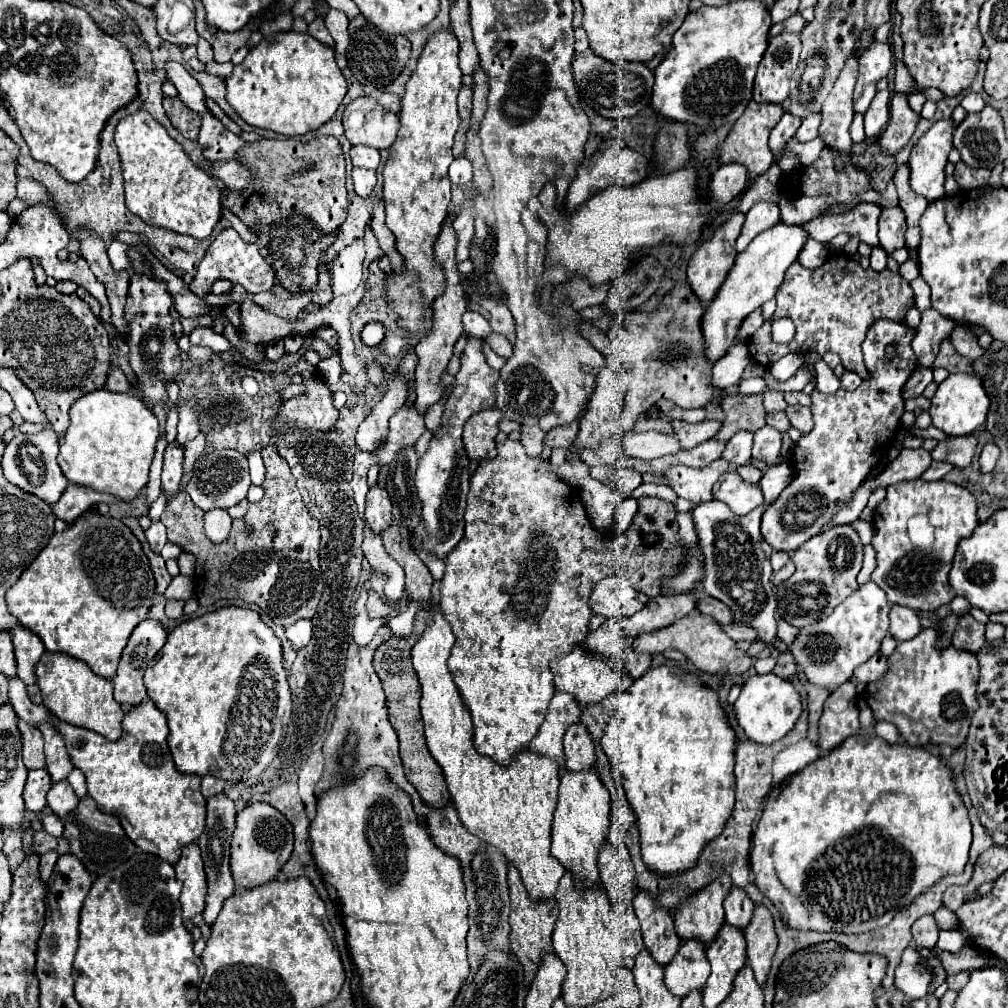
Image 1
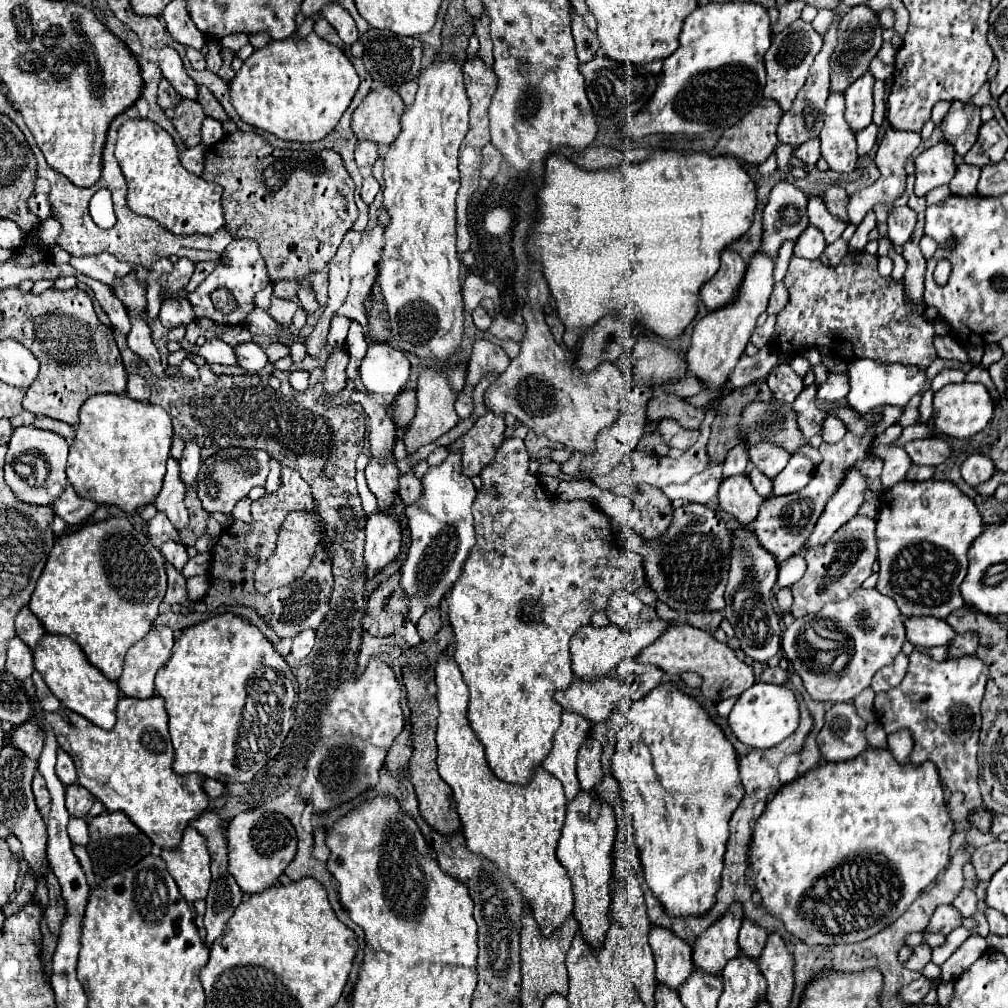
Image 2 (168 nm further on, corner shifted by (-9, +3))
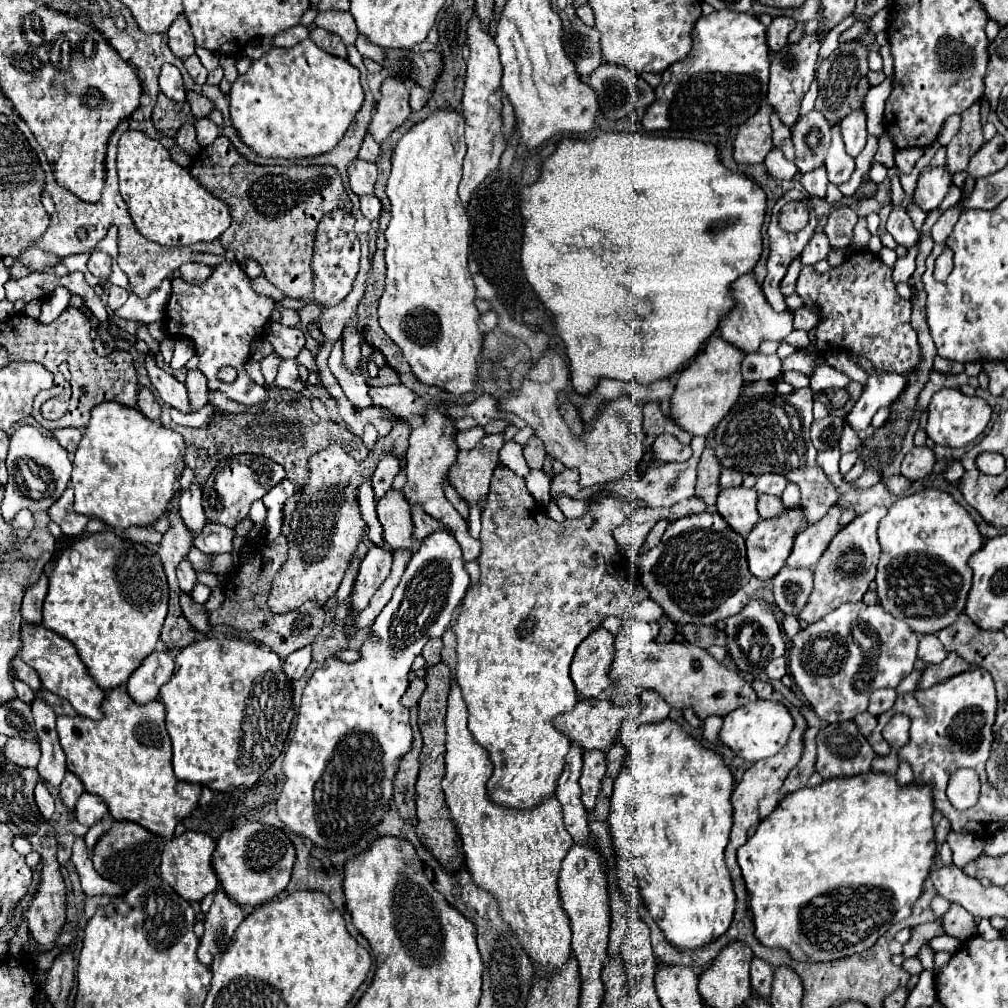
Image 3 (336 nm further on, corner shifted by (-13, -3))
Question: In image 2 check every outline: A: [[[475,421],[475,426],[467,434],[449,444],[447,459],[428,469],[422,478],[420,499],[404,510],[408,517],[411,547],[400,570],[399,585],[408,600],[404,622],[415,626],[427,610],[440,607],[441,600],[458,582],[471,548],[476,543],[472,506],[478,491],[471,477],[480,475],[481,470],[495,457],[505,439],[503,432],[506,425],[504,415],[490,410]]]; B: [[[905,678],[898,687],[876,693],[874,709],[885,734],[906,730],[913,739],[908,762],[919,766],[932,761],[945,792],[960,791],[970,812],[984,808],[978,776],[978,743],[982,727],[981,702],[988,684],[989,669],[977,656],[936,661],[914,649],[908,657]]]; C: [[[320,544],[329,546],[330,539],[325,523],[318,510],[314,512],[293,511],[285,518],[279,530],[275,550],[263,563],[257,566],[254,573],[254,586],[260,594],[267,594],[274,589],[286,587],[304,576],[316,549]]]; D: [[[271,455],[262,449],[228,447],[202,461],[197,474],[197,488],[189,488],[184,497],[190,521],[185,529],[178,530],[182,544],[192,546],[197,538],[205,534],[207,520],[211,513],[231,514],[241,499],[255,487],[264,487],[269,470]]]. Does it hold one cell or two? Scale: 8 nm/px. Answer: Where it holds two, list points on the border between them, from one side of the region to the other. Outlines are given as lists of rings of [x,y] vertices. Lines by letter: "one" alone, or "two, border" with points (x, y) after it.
A: two, border (448, 453), (456, 451), (460, 455), (461, 470), (470, 478)
B: one
C: one
D: two, border (195, 488), (201, 505), (210, 513)

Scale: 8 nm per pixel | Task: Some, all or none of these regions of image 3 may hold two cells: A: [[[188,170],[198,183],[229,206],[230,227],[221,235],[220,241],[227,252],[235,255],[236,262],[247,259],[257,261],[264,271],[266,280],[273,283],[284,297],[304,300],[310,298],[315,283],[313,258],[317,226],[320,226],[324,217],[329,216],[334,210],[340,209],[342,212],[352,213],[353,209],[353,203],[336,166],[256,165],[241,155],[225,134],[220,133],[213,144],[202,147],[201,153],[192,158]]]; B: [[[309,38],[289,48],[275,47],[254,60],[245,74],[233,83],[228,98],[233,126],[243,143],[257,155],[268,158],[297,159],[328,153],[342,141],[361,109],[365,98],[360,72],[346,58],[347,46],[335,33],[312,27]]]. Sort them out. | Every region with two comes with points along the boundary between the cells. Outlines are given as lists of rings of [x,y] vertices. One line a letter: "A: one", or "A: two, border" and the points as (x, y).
A: one
B: two, border (309, 38), (330, 54), (346, 58)

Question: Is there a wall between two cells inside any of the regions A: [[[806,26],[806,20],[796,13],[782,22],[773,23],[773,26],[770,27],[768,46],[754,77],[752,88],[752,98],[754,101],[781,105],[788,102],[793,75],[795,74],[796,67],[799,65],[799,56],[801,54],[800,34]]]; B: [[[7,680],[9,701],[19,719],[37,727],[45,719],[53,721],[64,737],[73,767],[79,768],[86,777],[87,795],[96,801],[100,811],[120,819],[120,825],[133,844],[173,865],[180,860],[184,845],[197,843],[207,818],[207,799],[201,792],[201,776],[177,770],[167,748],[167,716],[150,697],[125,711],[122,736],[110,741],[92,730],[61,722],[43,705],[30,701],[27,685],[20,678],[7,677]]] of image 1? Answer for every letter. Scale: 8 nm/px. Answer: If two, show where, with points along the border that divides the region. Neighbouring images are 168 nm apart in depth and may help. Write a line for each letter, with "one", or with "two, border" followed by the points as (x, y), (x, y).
A: two, border (799, 35), (797, 33), (785, 32), (770, 36)
B: one

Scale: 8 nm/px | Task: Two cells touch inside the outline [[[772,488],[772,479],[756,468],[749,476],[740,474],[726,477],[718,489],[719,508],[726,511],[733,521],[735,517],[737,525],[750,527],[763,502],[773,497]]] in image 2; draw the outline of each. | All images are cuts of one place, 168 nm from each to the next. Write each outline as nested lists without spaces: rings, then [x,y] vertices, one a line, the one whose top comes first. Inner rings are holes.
[[[756,468],[749,473],[749,480],[750,483],[753,484],[753,487],[755,491],[757,491],[757,494],[762,497],[762,499],[770,499],[773,497],[773,482],[772,479],[769,479],[769,477],[763,475],[761,471],[758,471]]]
[[[745,474],[724,478],[718,489],[719,508],[726,511],[733,521],[735,517],[737,525],[750,527],[764,501]]]

